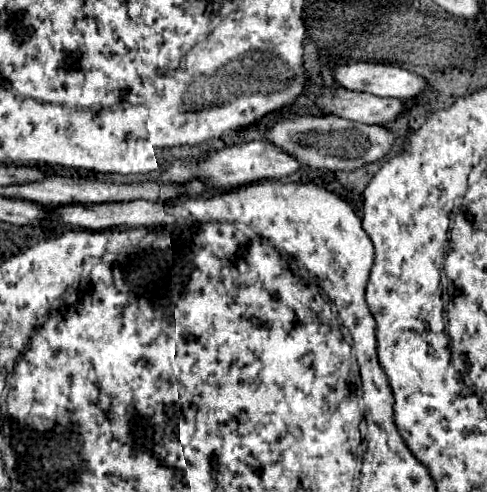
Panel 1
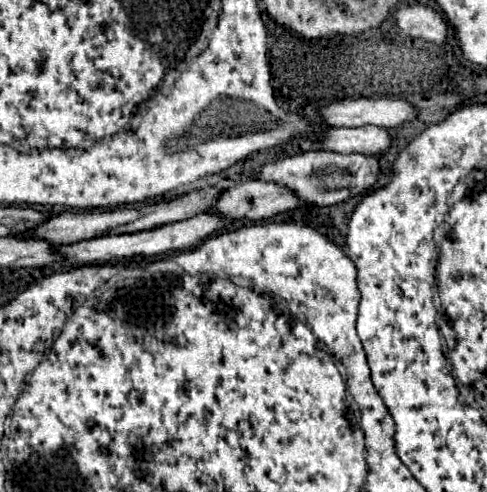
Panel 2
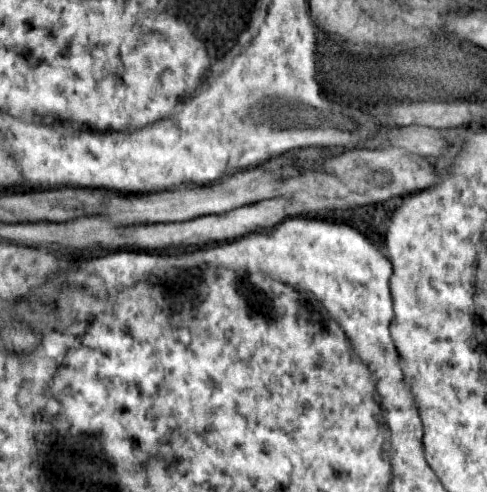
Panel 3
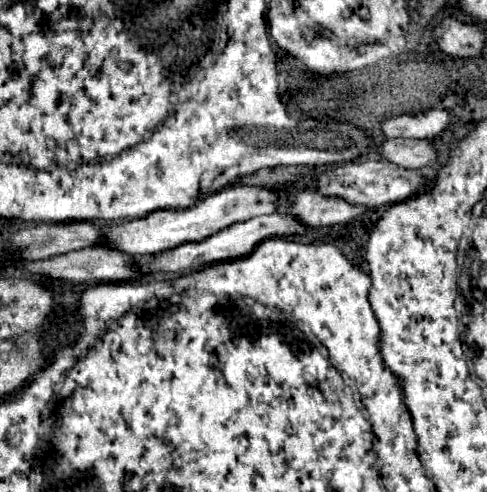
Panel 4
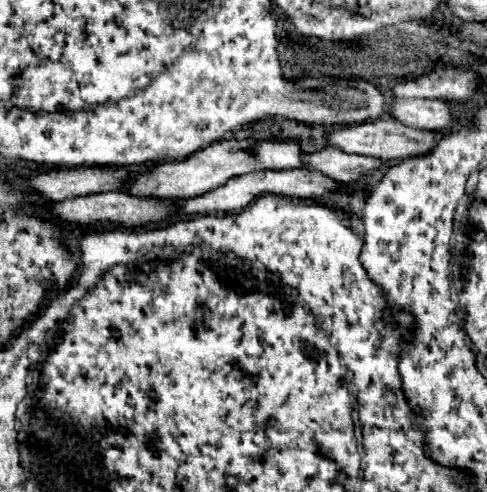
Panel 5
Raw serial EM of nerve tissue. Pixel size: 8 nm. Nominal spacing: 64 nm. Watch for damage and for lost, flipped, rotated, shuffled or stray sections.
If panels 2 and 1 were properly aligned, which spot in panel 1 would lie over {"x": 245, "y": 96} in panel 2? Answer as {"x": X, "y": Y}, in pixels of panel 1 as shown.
{"x": 278, "y": 54}

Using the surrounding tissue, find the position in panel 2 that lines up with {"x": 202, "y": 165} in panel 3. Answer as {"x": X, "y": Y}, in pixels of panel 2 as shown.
{"x": 161, "y": 175}

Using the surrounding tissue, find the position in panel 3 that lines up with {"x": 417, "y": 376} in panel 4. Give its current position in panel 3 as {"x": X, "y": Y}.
{"x": 431, "y": 365}

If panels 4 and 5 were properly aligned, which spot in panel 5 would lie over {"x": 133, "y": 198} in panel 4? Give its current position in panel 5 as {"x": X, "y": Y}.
{"x": 128, "y": 148}

